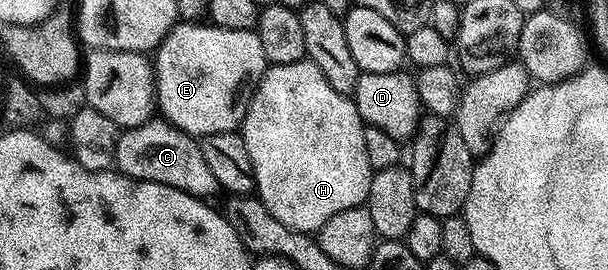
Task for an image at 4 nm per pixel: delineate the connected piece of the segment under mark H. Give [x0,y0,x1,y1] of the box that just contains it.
[240,59,374,233]

